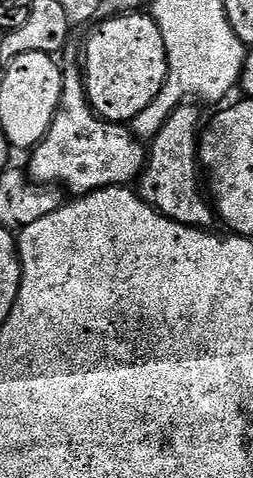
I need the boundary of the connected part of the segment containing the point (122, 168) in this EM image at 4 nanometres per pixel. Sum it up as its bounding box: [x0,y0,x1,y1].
[27,67,147,198]

